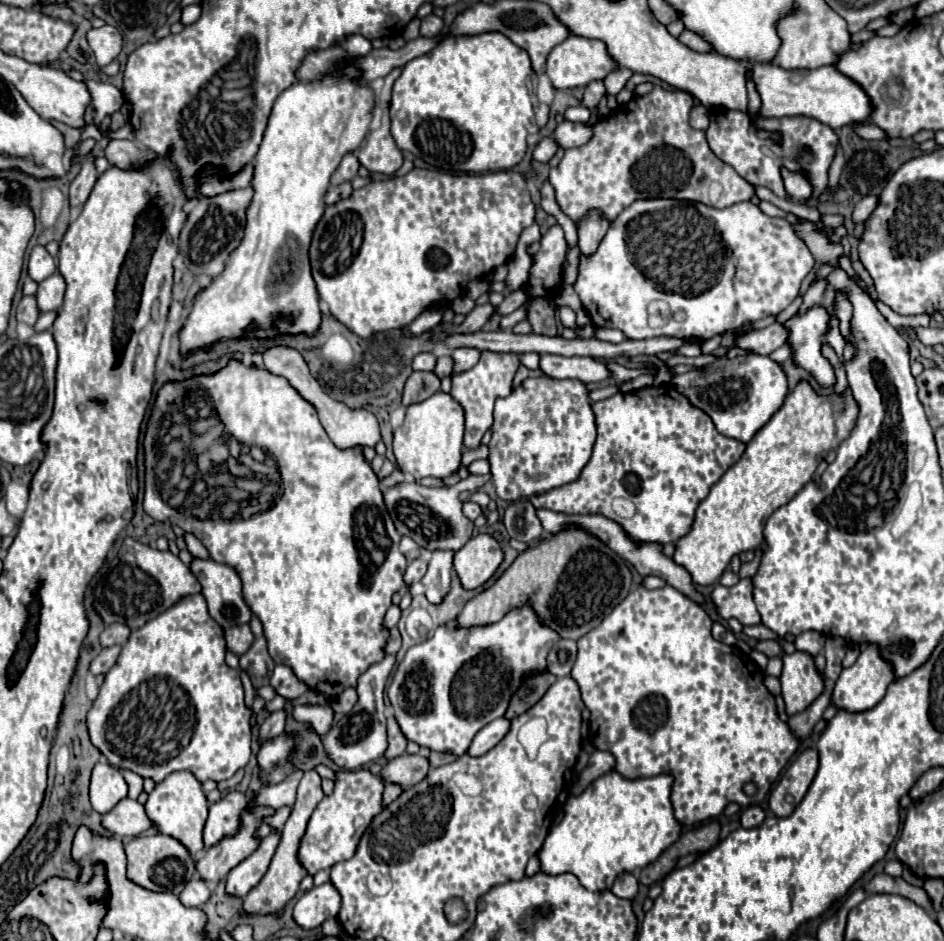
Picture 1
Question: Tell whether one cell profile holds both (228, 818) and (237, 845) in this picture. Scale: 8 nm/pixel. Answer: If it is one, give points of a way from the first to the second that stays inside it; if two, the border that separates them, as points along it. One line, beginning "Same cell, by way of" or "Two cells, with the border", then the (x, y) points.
Two cells, with the border (206, 850), (219, 844), (220, 840), (236, 836), (240, 832), (242, 814), (248, 811), (248, 806)

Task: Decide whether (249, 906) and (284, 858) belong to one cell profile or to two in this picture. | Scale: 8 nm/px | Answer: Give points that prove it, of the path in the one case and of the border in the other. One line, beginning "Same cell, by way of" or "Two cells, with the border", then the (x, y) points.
Same cell, by way of (271, 875)

